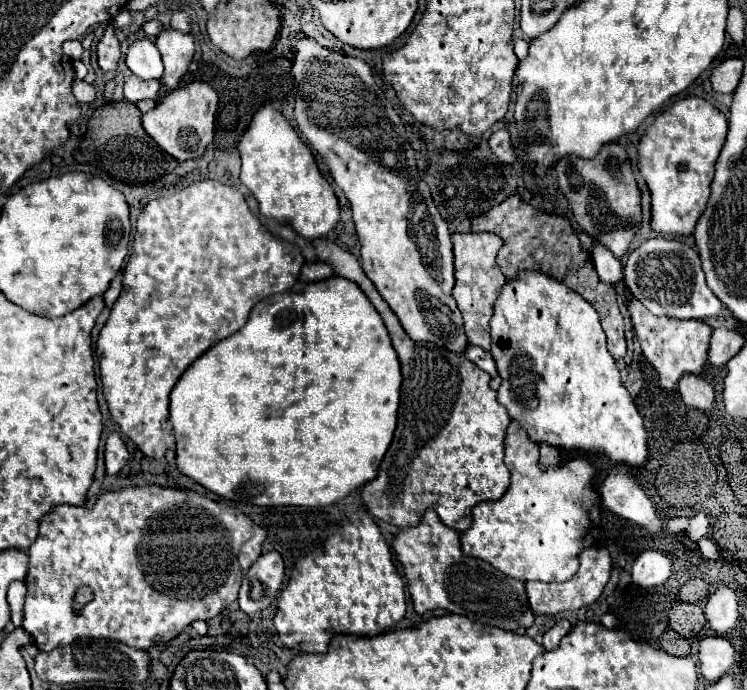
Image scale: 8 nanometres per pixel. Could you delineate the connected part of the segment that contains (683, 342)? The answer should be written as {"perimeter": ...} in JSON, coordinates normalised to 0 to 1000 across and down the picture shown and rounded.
{"perimeter":[[[846,432],[841,443],[849,478],[854,484],[854,496],[859,501],[862,519],[873,528],[881,530],[881,545],[884,545],[884,559],[889,565],[905,562],[905,554],[916,542],[937,542],[945,522],[948,522],[948,496],[950,496],[950,481],[953,475],[942,470],[940,464],[905,464],[894,458],[876,458],[873,452],[865,449],[865,443]]]}

